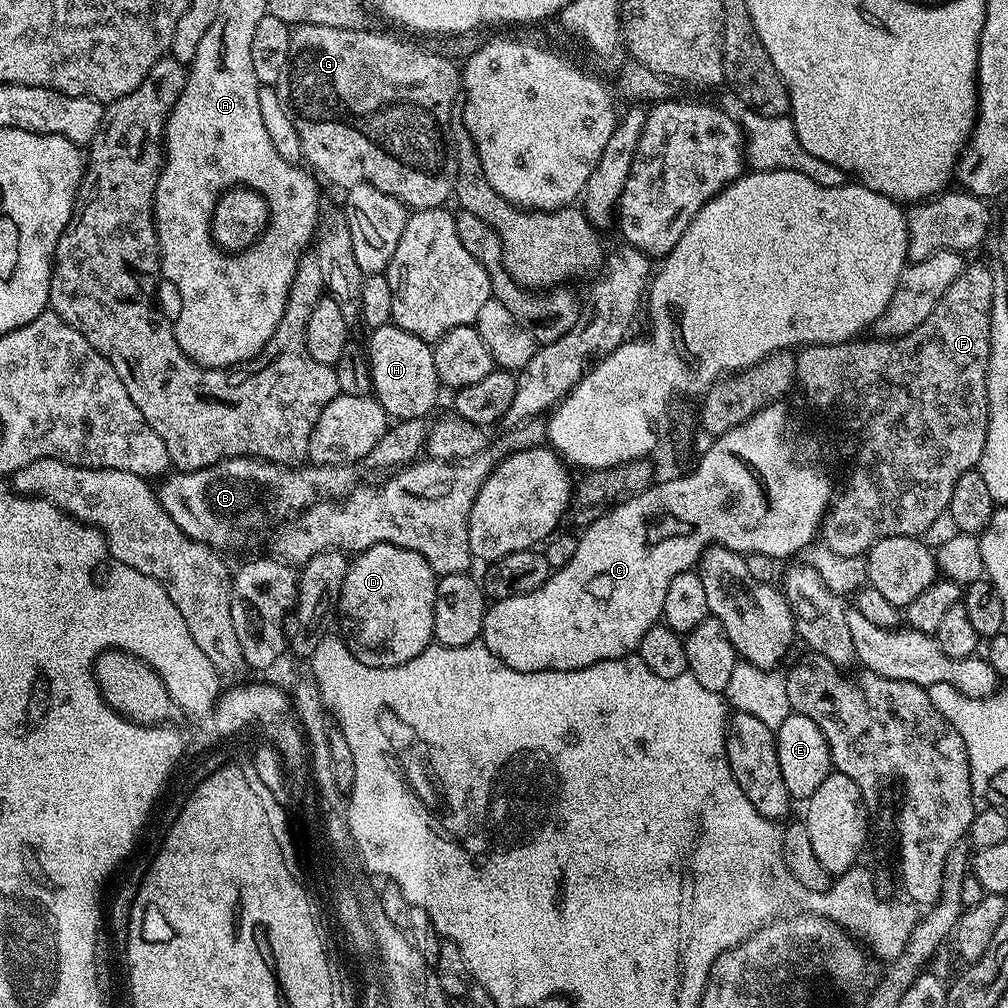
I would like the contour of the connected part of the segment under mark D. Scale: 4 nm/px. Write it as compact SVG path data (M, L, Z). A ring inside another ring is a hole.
M375 544L351 557L342 582L338 612L344 615L352 655L371 668L393 668L418 658L434 640L437 575L414 550Z

